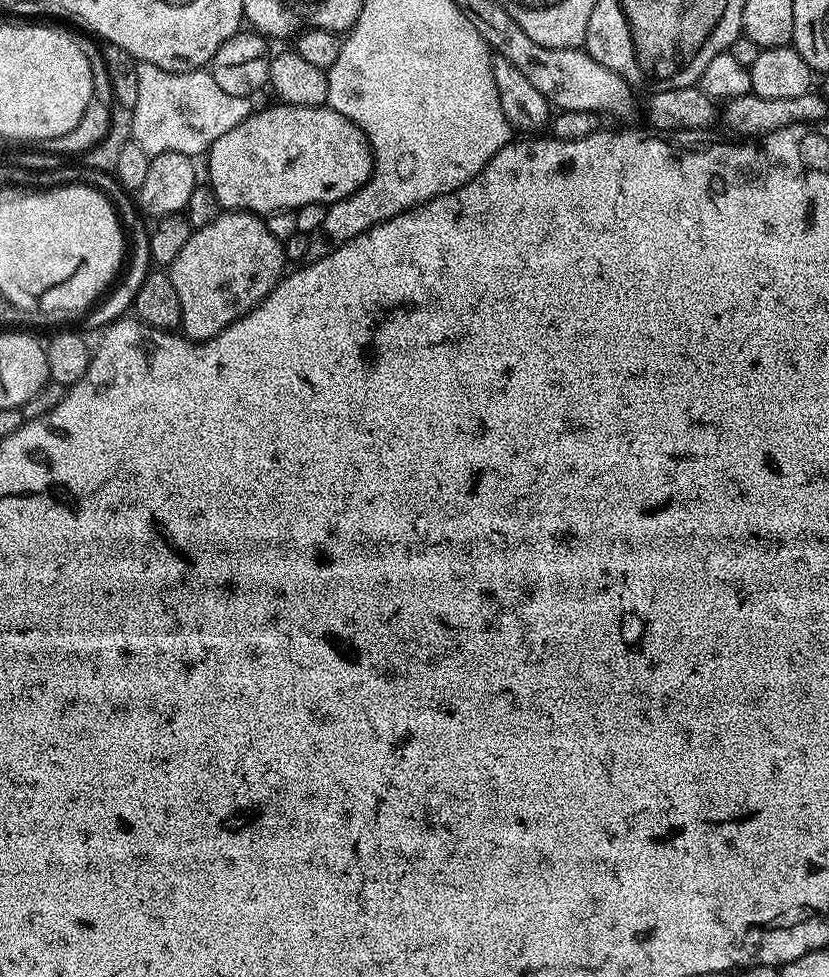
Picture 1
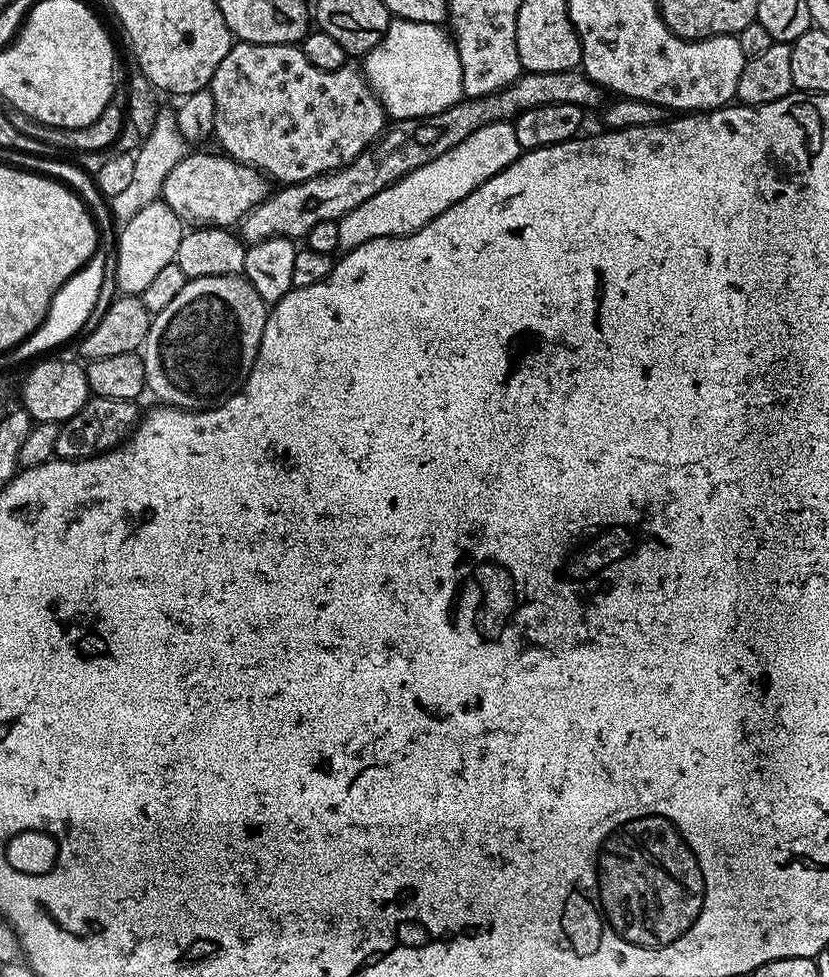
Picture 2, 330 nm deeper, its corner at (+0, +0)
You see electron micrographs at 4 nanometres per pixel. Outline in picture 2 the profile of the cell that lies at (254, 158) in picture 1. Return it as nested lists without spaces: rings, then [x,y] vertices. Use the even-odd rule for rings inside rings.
[[[196,152],[185,156],[170,174],[166,174],[166,182],[162,193],[162,202],[178,214],[178,218],[188,226],[215,226],[217,228],[228,228],[239,225],[244,215],[254,206],[258,206],[270,194],[270,181],[263,172],[251,168],[248,164],[239,164],[227,154],[211,156],[208,152]]]

